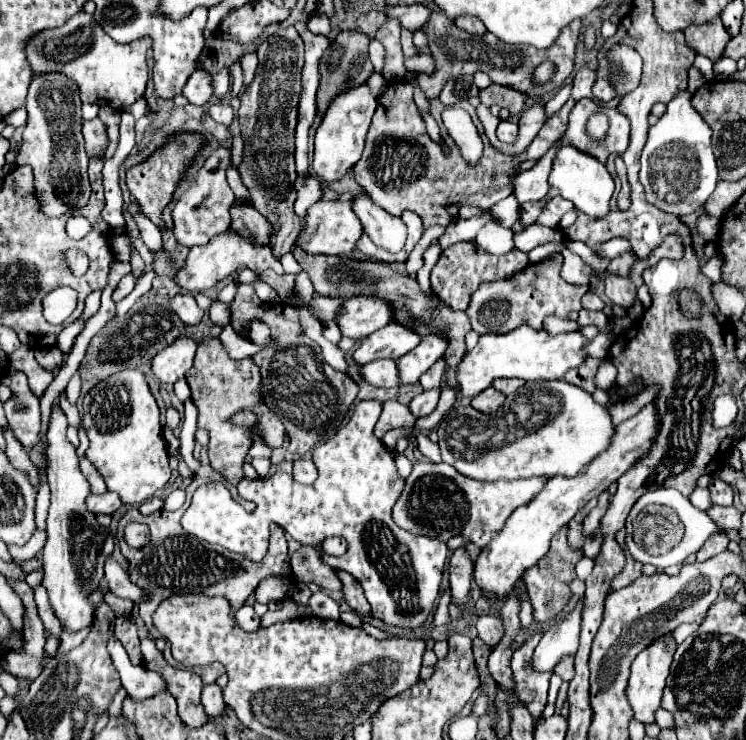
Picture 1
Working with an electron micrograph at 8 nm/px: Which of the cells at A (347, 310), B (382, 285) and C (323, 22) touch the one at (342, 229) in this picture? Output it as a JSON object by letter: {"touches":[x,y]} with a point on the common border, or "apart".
{"A":"apart","B":{"touches":[321,253]},"C":"apart"}

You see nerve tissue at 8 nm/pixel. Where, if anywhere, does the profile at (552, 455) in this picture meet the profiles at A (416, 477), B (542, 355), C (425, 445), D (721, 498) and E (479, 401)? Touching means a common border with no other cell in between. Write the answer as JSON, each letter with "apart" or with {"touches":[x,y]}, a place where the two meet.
{"A":{"touches":[492,481]},"B":{"touches":[545,380]},"C":{"touches":[440,452]},"D":"apart","E":{"touches":[487,412]}}

